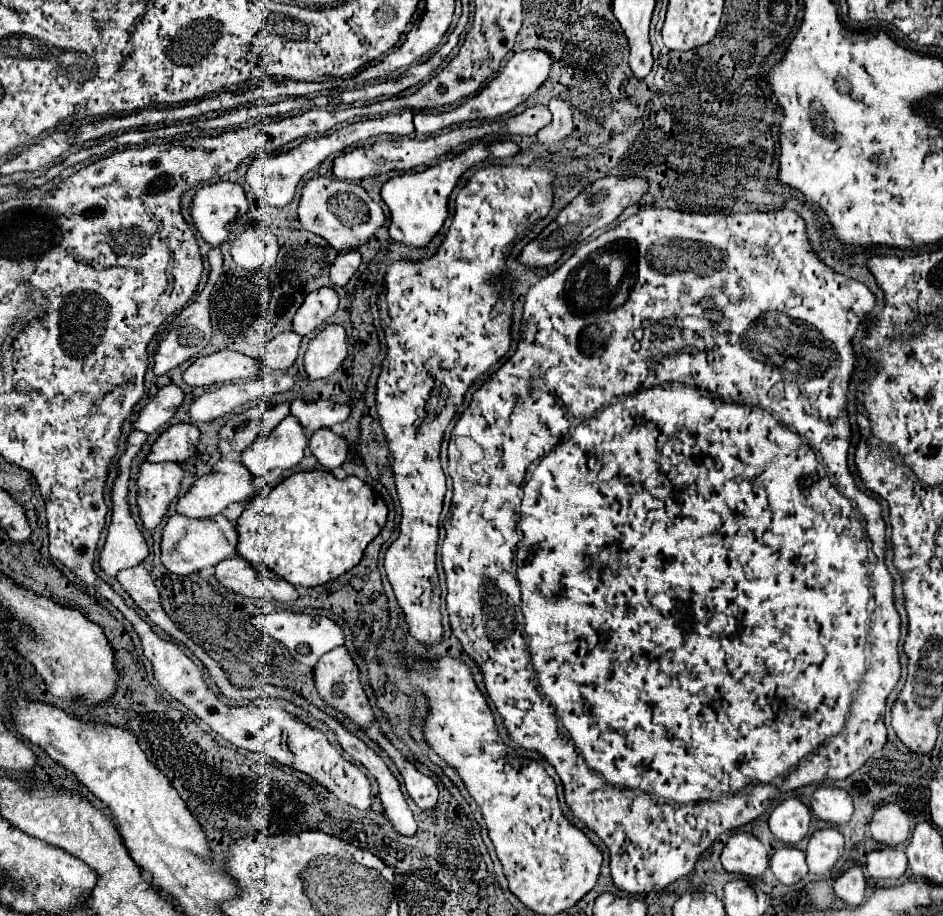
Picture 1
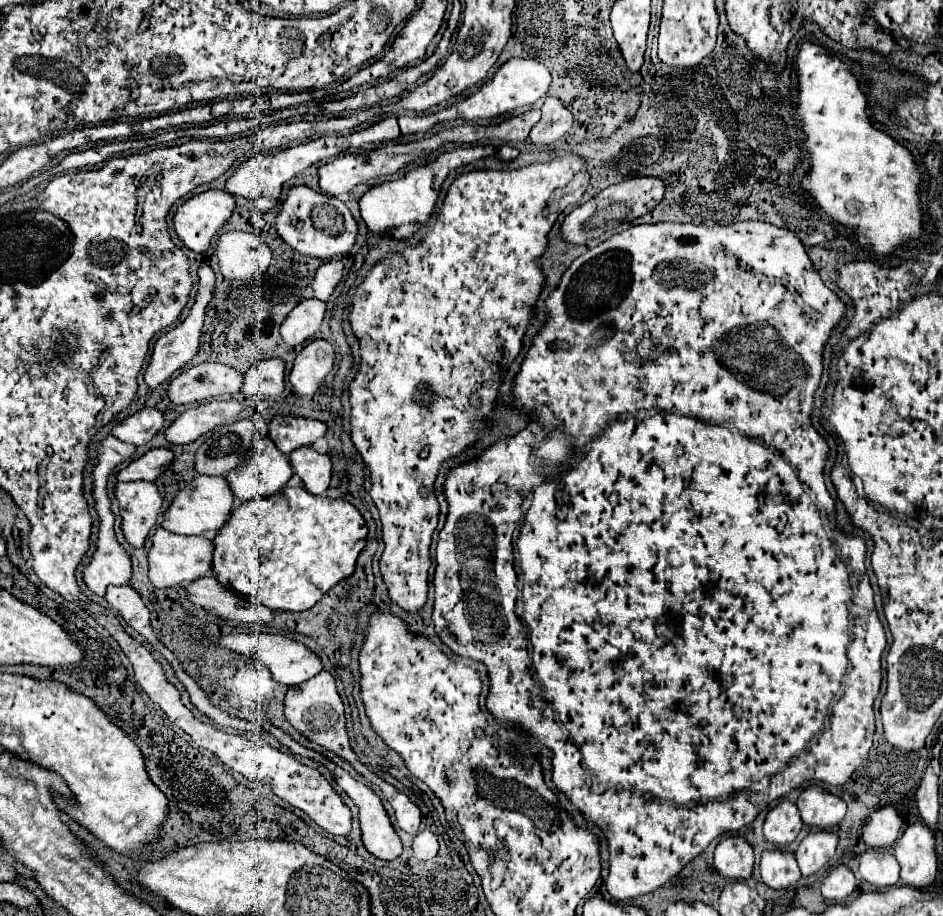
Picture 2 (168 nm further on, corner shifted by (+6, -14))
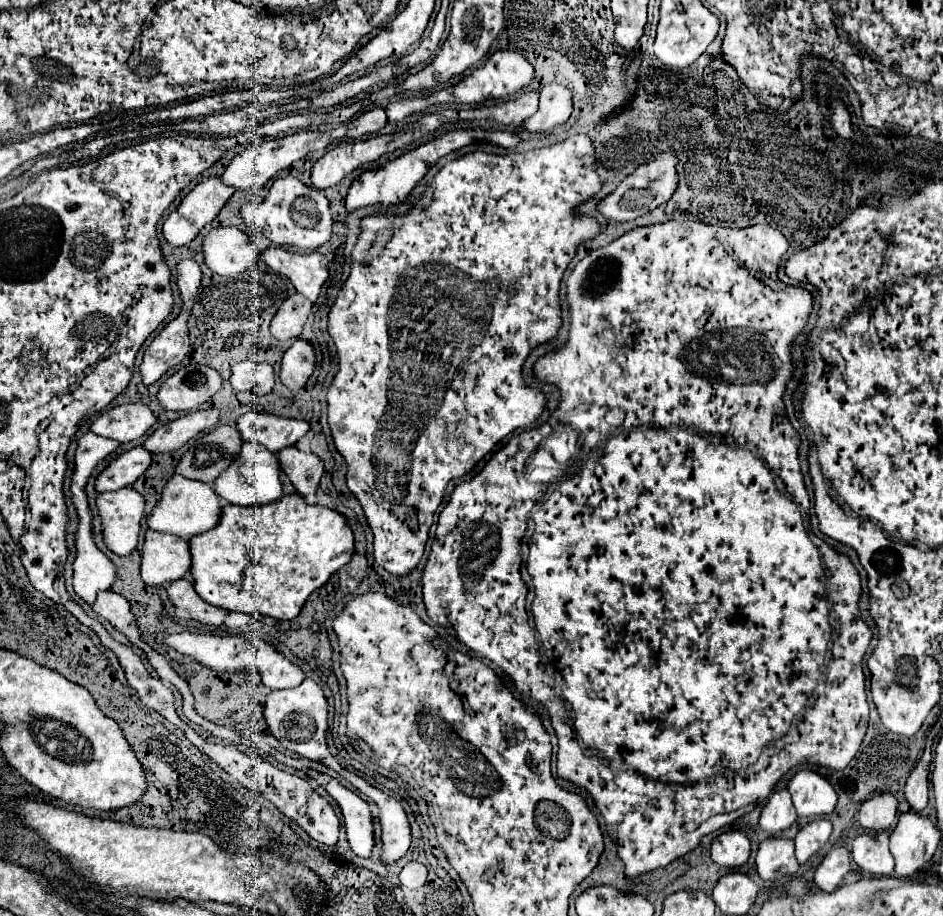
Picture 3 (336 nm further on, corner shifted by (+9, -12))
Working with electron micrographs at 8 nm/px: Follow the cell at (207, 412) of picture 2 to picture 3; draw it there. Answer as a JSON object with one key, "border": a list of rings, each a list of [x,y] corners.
{"border":[[[218,408],[188,412],[188,414],[172,420],[172,422],[160,426],[152,436],[148,436],[148,440],[144,442],[144,448],[150,450],[152,454],[178,450],[190,438],[194,438],[198,432],[214,426],[218,420],[220,420],[220,410]]]}

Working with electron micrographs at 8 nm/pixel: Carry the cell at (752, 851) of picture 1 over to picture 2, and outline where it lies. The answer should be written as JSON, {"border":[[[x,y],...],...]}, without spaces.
{"border":[[[727,836],[715,848],[715,868],[729,880],[745,880],[753,872],[753,848],[741,836]]]}

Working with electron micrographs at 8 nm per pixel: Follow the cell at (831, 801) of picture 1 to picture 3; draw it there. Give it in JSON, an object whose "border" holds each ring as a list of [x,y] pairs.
{"border":[[[800,770],[790,780],[788,792],[800,818],[830,816],[838,802],[838,794],[830,782],[812,770]]]}

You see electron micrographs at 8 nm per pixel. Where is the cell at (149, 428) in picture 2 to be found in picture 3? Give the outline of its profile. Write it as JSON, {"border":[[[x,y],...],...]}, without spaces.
{"border":[[[122,404],[104,412],[90,430],[98,436],[118,442],[130,442],[142,438],[156,422],[152,410],[146,404]]]}

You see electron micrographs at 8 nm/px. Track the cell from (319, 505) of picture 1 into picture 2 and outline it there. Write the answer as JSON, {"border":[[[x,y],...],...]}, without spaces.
{"border":[[[285,486],[277,496],[243,502],[231,512],[231,520],[211,540],[211,572],[223,588],[245,596],[257,606],[305,612],[329,588],[353,574],[365,538],[365,520],[353,504]]]}

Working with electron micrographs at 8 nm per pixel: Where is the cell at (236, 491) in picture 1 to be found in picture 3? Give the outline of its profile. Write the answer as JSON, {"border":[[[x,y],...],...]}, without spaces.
{"border":[[[176,474],[174,480],[166,484],[162,498],[152,510],[152,516],[148,518],[148,526],[156,532],[168,532],[168,534],[176,534],[182,538],[192,538],[196,534],[212,530],[220,520],[220,512],[222,512],[220,496],[214,492],[210,484]]]}

